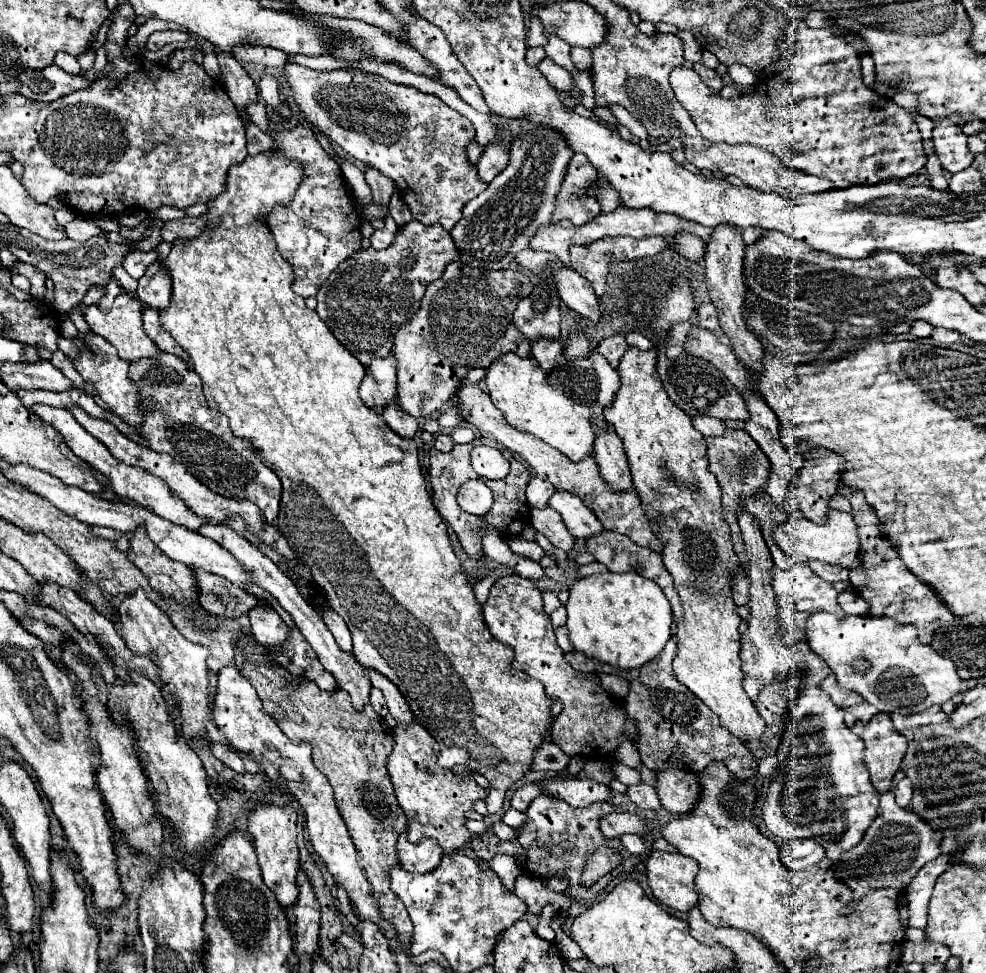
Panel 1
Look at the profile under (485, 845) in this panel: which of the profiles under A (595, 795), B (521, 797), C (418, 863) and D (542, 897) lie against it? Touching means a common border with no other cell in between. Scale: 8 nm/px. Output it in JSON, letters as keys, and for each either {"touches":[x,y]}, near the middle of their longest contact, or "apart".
{"A":{"touches":[572,805]},"B":{"touches":[533,800]},"C":"apart","D":{"touches":[531,874]}}

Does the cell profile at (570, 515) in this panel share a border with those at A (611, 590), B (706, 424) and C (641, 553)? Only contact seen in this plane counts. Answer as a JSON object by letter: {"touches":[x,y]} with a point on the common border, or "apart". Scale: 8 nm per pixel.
{"A":"apart","B":"apart","C":{"touches":[595,534]}}

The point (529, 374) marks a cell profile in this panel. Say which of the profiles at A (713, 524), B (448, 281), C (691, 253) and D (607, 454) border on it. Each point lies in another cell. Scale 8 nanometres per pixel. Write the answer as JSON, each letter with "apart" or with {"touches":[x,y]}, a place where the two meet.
{"A":{"touches":[613,397]},"B":{"touches":[507,352]},"C":"apart","D":{"touches":[594,434]}}

